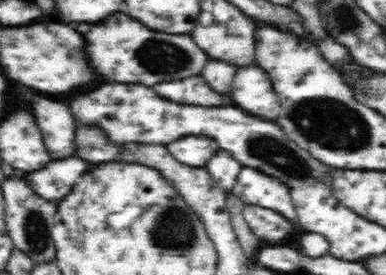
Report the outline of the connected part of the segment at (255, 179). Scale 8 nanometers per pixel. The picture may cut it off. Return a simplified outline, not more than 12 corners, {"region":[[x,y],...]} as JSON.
{"region":[[242,166],[233,194],[244,205],[277,211],[297,227],[289,187]]}

